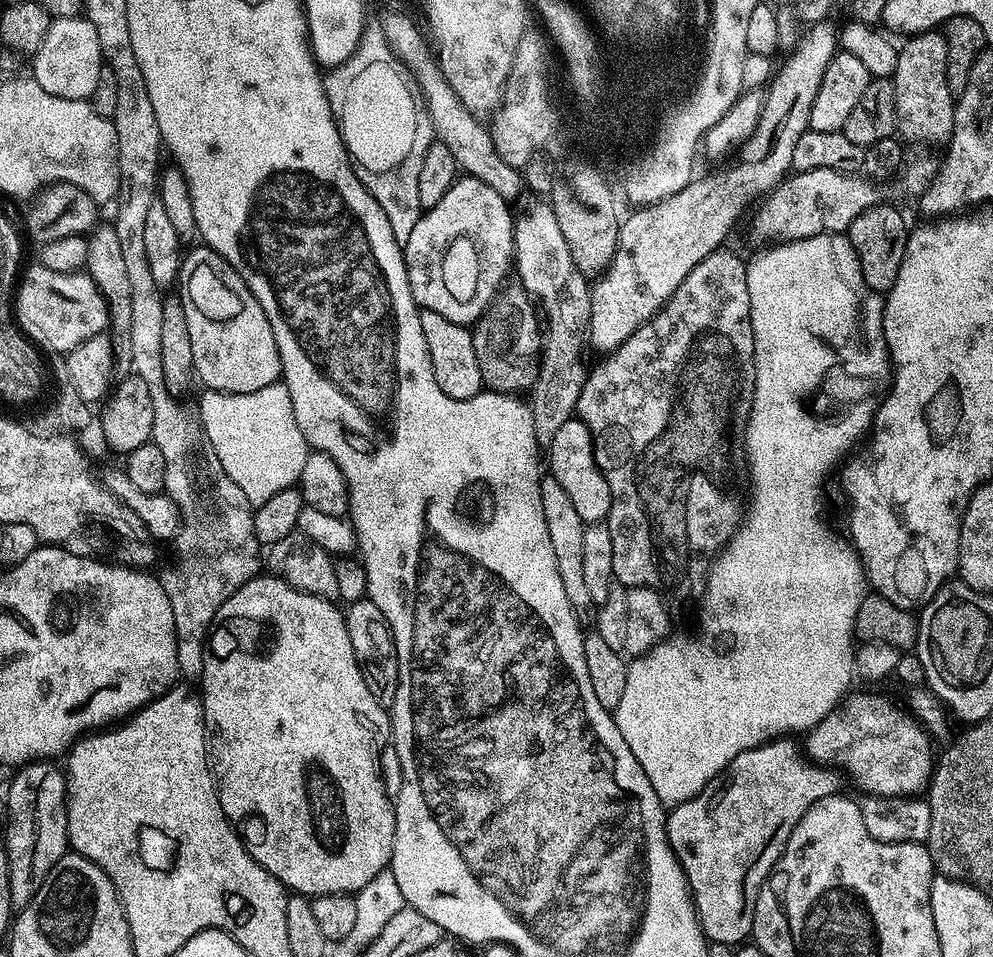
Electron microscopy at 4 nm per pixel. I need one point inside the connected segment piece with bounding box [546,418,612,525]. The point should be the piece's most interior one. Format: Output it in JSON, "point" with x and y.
{"point":[569,459]}

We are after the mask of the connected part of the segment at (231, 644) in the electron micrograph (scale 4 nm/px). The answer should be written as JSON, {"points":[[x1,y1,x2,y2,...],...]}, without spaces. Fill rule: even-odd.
{"points":[[261,574,256,576,250,582,246,582,246,586,239,588,234,594,230,594,230,598,226,598,226,602,222,602,222,606,218,610,216,620,212,623,212,628,208,631,208,639,204,649,204,674,202,677,202,685,204,684,204,692,202,688,202,699,204,701,204,722,210,733,210,756,214,761,214,779,216,781,216,793,220,799,220,805,224,811,224,816,233,822,244,820,253,812,258,819,264,823,264,840,260,840,256,845,251,845,250,851,254,859,263,866,275,880,279,880,285,889,291,890,293,893,309,898,325,896,326,894,334,894,335,892,346,892,355,894,360,891,362,886,366,886,366,882,370,882,370,878,374,878,374,874,385,871,392,862,392,847,396,841,396,809,394,807,393,797,388,796,388,792,384,789,384,780,380,777,380,768,376,765,376,759,380,756,380,736,384,738,391,737,392,721,389,713,386,711,385,705,379,704,374,698,374,694,370,694,366,682,362,682,362,670,358,666,358,662,354,658,354,646,350,646,350,634,346,630,346,622,344,621,344,612,336,609,337,605,330,600,324,600,320,596,314,594,306,594,299,592,297,588,292,588,279,576,271,574]]}

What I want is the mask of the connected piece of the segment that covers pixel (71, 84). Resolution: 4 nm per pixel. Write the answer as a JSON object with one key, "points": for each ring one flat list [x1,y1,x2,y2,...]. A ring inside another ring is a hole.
{"points":[[83,15,53,19,46,30,46,38,42,38,42,46,38,46,31,60,31,79,36,80,46,94,71,100,88,100,92,97,100,72,106,67,104,55,98,46,98,34]]}

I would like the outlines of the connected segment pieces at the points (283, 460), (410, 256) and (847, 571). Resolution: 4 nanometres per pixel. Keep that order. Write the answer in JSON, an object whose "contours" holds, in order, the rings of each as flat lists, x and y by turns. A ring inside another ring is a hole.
{"contours":[[[283,382,254,390,250,394,209,391,200,400,198,415,222,462,222,470,238,482,253,506,274,498,282,490,293,487,306,466,310,451,308,439,294,418,294,406]],[[473,174,465,180,464,177,457,179,450,190,442,194,442,202,421,215,410,233,409,241,402,245,402,251,412,296,423,311,442,314,442,318,450,318,450,322,465,326,475,325,480,319,485,305,476,304,476,300,496,295,505,283,504,274,507,270,509,272,514,260,514,215,508,208,509,201,479,175]],[[825,234,823,236,811,236,805,240,790,240,787,242,777,243,769,252,764,252,761,256,756,256,750,260,748,264,748,293,750,294,750,318,752,319,752,329,754,330,754,370,756,371,756,381,754,382,754,390,752,391,752,408,748,411,748,419,744,425,744,442,743,449,746,457,746,472,750,477,752,475,752,497,747,497,746,511,743,513,738,527,729,537,727,544,720,549,715,560,712,561,712,567,708,569,708,579,705,583,700,604,700,629,697,630,696,636,675,636,669,635,667,638,655,644,650,651,645,652,644,655,635,657,628,666,628,685,626,690,622,693,622,702,620,707,615,709,614,719,620,726,620,733,622,738,626,738,626,746,630,746,630,754,634,754,634,758,638,758,638,766,642,766,642,770,646,774,646,778,650,778,650,786,654,786,654,794,658,794,660,803,665,806,675,806,686,802,690,798,694,798,699,792,709,784,714,777,722,770,726,770,726,766,730,766,730,762,734,762,734,758,738,758,738,754,742,754,751,748,757,748,763,744,768,743,769,740,778,740,787,737,788,732,807,733,818,722,822,722,822,718,826,718,826,714,830,714,836,708,836,705,841,703,849,695,852,680,854,681,854,673,852,670,852,653,854,651,854,633,856,631,856,614,858,606,862,606,866,593,869,591,870,585,864,574,864,563,860,561,860,554,856,550,856,545,852,543,847,535,839,536,834,529,828,525,828,520,824,517,824,483,828,480,828,475,836,468,836,463,863,438,871,429,872,422,876,418,876,412,880,409,881,397,887,393,894,375,894,365,892,358,888,354,888,343,884,337,884,301,885,297,879,292,872,292,870,286,866,286,866,282,862,278,862,266,858,262,858,254,852,248,852,243,849,242,847,235,844,234]]]}

